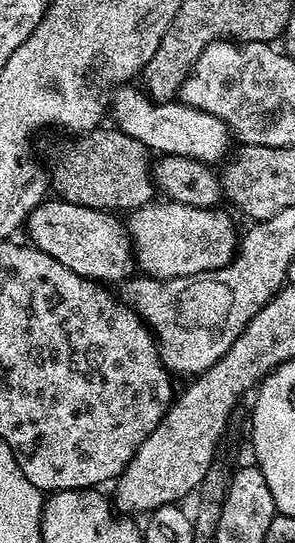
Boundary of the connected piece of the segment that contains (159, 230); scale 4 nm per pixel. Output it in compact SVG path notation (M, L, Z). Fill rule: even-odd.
M167 199L161 200L161 202L161 205L153 203L143 205L140 209L133 209L126 217L128 236L141 274L158 277L161 281L165 281L171 277L198 275L202 271L210 271L223 265L229 265L232 258L236 256L238 229L236 233L235 223L226 214L220 213L219 208L199 209L198 207L190 207L186 203Z

